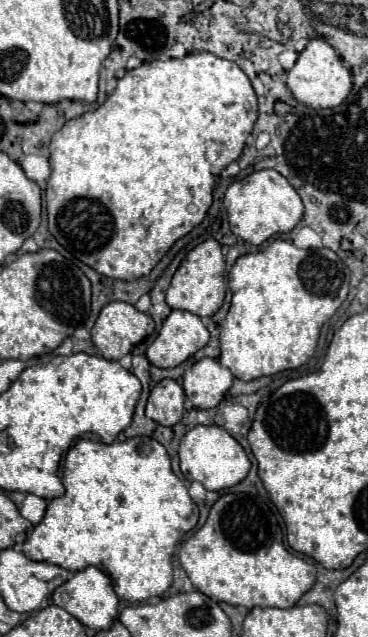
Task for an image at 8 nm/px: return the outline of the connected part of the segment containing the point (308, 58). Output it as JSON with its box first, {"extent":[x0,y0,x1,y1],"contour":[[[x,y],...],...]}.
{"extent":[286,37,352,109],"contour":[[[318,37],[318,39],[310,39],[306,49],[298,55],[296,65],[288,71],[286,85],[292,91],[294,99],[300,101],[302,105],[308,105],[314,109],[336,107],[348,97],[348,93],[352,89],[352,73],[350,73],[350,69],[344,67],[344,63],[336,55],[336,51],[324,39]]]}

